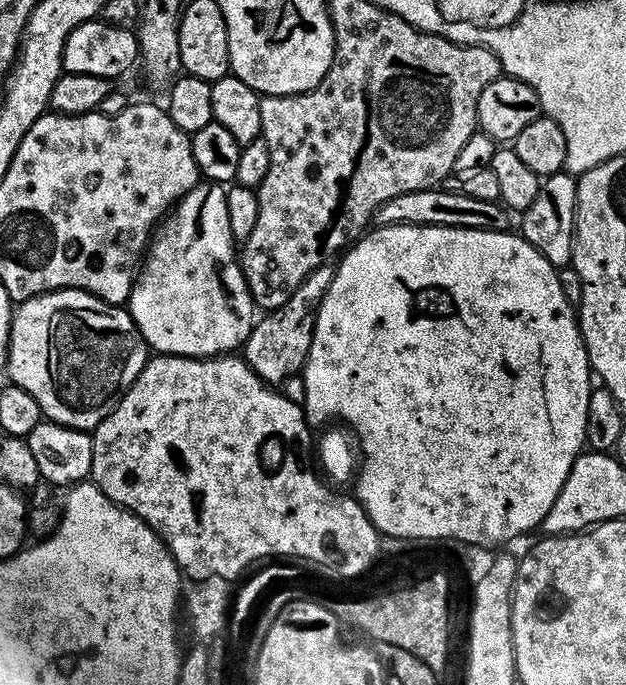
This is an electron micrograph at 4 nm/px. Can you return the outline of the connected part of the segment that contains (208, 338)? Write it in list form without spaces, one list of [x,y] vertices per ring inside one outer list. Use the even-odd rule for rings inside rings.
[[[201,183],[194,191],[188,193],[174,211],[159,225],[154,239],[146,253],[146,263],[139,273],[136,285],[132,288],[132,296],[126,305],[127,311],[131,312],[142,338],[148,343],[153,353],[161,356],[189,356],[191,360],[207,360],[209,358],[223,358],[229,354],[236,354],[247,345],[252,329],[258,323],[258,309],[253,300],[248,283],[244,277],[241,257],[238,255],[238,241],[232,236],[230,226],[230,209],[227,206],[229,189],[224,186],[213,186],[211,183]]]

